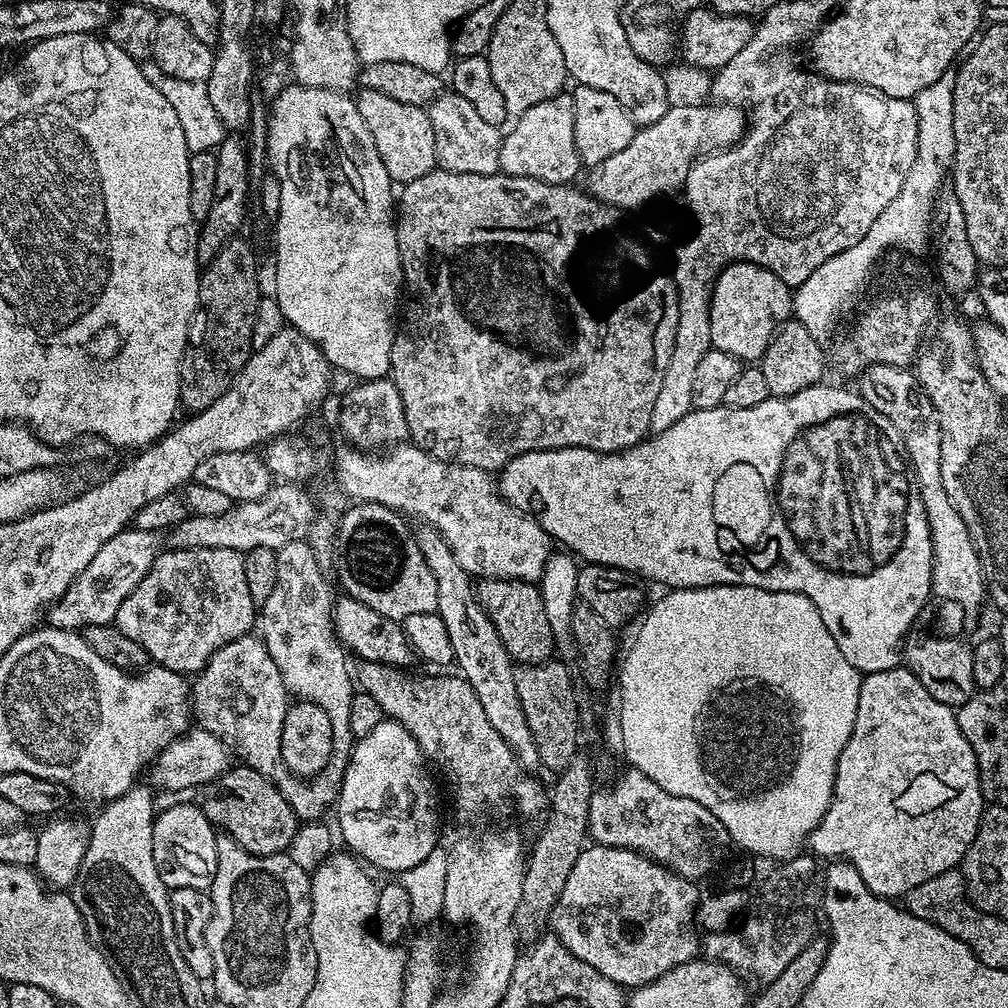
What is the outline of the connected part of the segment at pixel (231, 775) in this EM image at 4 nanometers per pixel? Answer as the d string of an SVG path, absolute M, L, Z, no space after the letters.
M245 766L229 767L221 774L220 796L212 796L202 804L206 818L221 833L230 835L238 846L255 856L279 856L291 849L298 821L291 805L276 788L275 782Z

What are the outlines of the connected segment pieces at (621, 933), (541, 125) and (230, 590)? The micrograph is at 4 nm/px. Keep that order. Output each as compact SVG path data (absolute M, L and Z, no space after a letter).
M593 843L583 847L578 854L577 862L566 879L565 889L554 906L550 928L562 946L574 954L574 958L590 962L594 970L606 974L606 978L625 989L641 988L662 978L662 974L677 964L697 959L702 940L699 935L696 937L694 925L702 892L696 888L693 881L669 871L663 864L641 852Z
M567 91L546 102L538 102L538 106L530 106L530 110L515 117L507 131L500 141L500 172L503 175L534 178L551 184L572 184L582 171L574 142L574 102Z
M189 548L179 554L168 555L172 556L167 556L167 554L157 556L156 561L150 566L146 578L142 578L142 582L138 582L138 586L134 586L134 590L130 590L130 594L126 594L126 602L122 602L122 606L118 606L118 614L114 623L118 630L122 630L122 634L126 634L126 638L130 638L133 642L138 642L138 646L142 646L142 650L146 650L149 661L153 665L185 674L199 674L219 648L234 642L238 638L247 636L253 631L254 625L258 620L258 606L250 598L250 590L246 587L246 570L244 569L244 558L241 553L234 550Z

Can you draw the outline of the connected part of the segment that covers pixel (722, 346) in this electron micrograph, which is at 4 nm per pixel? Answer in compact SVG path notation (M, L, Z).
M733 262L720 271L712 286L710 338L713 348L734 354L742 362L756 362L764 355L776 329L793 315L793 289L778 274L757 264Z

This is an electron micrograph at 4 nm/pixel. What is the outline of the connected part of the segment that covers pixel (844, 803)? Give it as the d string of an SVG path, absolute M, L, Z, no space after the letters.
M894 666L890 670L869 672L860 681L858 714L854 718L854 730L850 734L850 742L846 742L838 758L832 801L822 822L818 822L816 829L808 835L806 844L811 855L817 858L823 858L828 862L844 861L856 867L858 874L862 874L862 882L866 882L866 886L875 896L903 898L910 890L914 890L914 886L922 886L922 882L930 882L930 878L938 878L938 874L953 871L959 865L970 842L974 842L974 834L978 830L980 816L984 813L985 807L984 791L980 788L978 762L974 758L974 750L970 742L966 742L958 726L955 711L950 706L938 702L938 698L934 698L934 694L930 694L930 690L926 690L926 686L922 686L920 679L906 666Z

